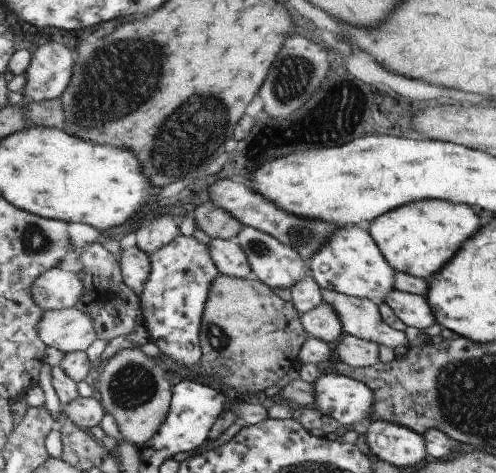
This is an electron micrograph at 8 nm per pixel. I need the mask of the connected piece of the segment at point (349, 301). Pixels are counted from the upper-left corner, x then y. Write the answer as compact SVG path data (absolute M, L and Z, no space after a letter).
M316 288L322 301L329 304L340 318L343 331L347 335L373 342L379 346L397 348L406 346L407 341L403 331L397 331L383 323L375 305L367 298L353 298L331 288Z

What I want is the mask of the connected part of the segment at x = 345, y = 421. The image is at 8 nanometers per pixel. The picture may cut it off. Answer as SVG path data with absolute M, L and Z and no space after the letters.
M329 372L322 373L312 386L314 407L339 425L351 428L354 422L366 425L370 422L374 393L361 382Z

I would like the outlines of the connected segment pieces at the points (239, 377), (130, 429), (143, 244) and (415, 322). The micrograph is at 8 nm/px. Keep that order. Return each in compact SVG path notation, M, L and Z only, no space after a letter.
M221 274L214 281L205 306L204 324L201 328L202 374L223 384L237 398L260 398L263 390L279 384L287 376L289 368L298 370L302 366L300 353L310 338L304 328L302 316L293 301L285 302L262 281L254 277L239 279Z
M123 349L110 358L97 382L97 397L119 424L125 441L134 446L149 442L161 430L171 410L174 386L167 380L165 367L139 349Z
M161 216L135 231L136 245L139 250L151 255L172 244L180 235L181 230L171 216Z
M393 288L382 301L397 316L405 327L420 331L436 324L431 308L425 298L415 293L407 293Z

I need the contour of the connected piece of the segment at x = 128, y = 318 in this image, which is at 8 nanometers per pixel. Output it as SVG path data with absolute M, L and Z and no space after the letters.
M89 244L86 251L77 253L75 256L83 264L83 269L79 274L84 279L86 285L86 294L84 299L75 306L81 312L87 312L93 322L95 322L95 330L97 330L97 338L109 343L113 338L121 335L129 335L139 331L135 326L142 325L142 302L141 298L133 292L131 288L124 282L122 271L120 268L120 260L115 258L111 252L107 252L103 245Z

